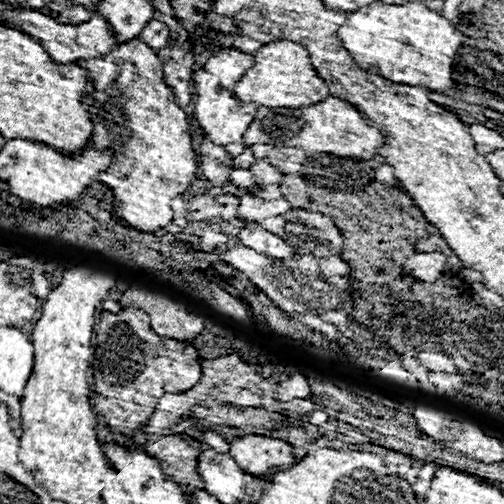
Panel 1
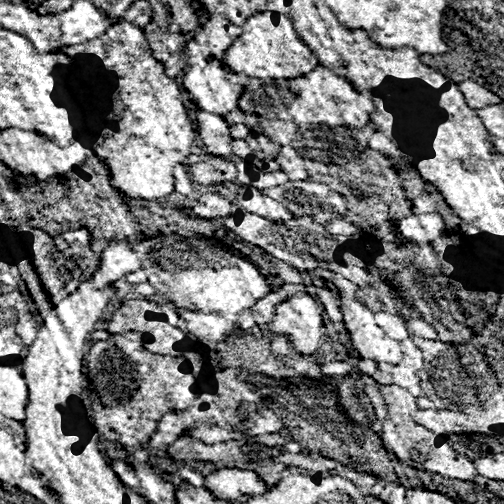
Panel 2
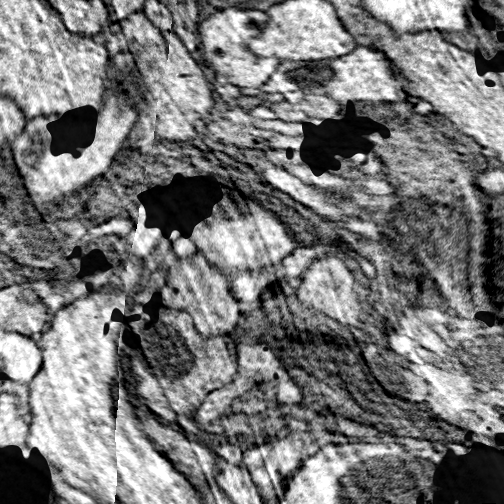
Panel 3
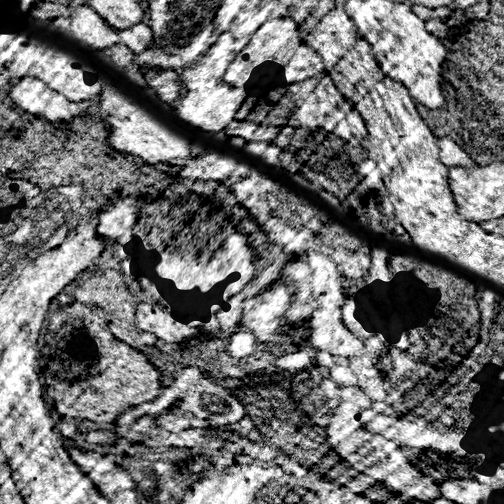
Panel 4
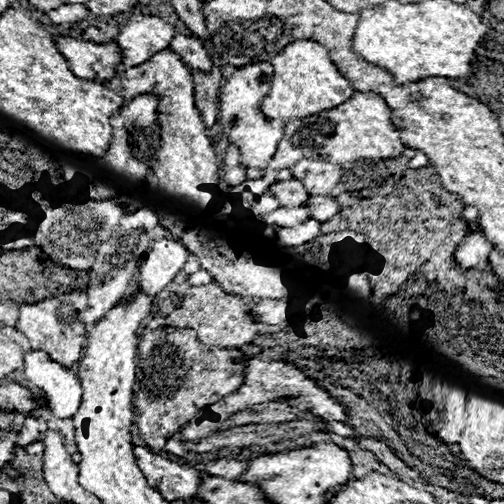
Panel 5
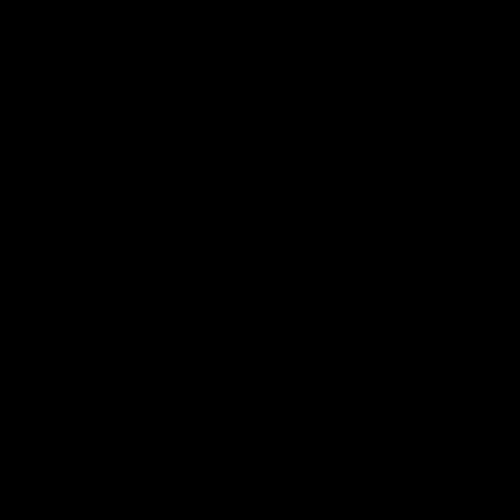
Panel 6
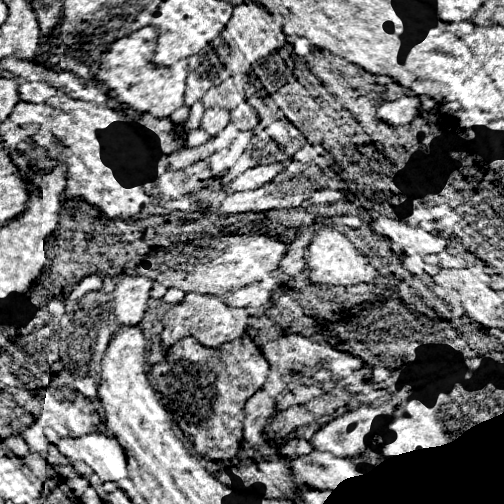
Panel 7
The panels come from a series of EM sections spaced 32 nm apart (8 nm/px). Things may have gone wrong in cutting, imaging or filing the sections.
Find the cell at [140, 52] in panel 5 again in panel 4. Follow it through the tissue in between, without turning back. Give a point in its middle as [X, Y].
[119, 7]

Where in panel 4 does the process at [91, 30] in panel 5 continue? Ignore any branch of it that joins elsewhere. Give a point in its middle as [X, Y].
[42, 10]

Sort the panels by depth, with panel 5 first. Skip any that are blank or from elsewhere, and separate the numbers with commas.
5, 3, 7, 1, 2, 4

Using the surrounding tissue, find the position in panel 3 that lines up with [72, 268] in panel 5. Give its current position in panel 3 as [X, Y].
[37, 267]

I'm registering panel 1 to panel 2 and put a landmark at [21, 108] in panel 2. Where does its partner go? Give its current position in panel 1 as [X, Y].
[30, 120]

